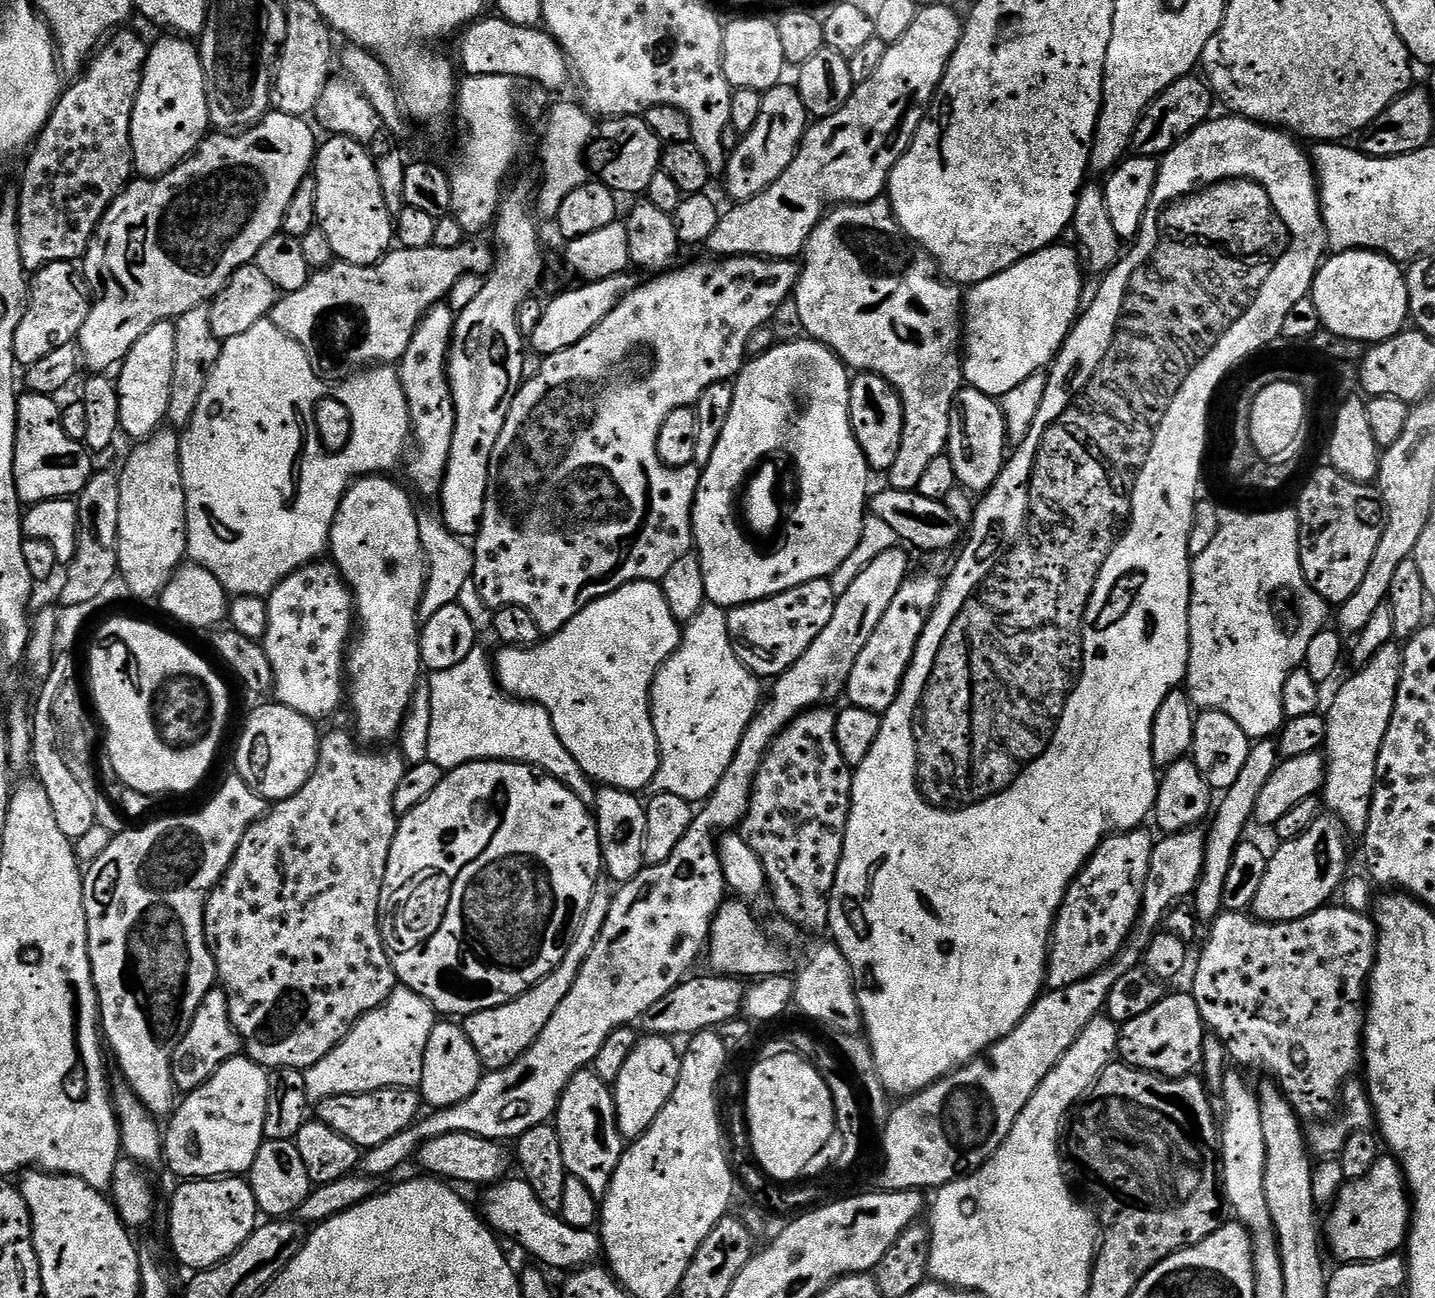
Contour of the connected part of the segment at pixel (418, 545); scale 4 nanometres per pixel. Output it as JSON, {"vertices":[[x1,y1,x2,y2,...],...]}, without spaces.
{"vertices":[[384,474,359,477,344,494,328,539,331,563,349,584,354,597,354,612,358,617,359,632,346,656,352,712,356,715,354,732,361,741,372,746,384,746,387,740,395,741,399,737,416,684,422,679,420,603,428,584,428,562,420,537,418,508,412,505,407,487,404,489,388,479,392,478]]}

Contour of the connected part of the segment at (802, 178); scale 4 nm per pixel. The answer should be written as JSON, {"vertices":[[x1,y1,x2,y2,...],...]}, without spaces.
{"vertices":[[932,4,929,8,921,7,917,11,913,25,898,42,888,45,886,58,882,58,882,66,866,78,866,82,853,87,850,98,842,110,817,119,804,133,804,141,796,156,782,170,774,183,766,186,762,194,749,200,741,200,731,205,732,209,721,215,714,234,710,234,706,245,707,251,716,258,725,256,759,256,766,260,792,260,804,251,806,242,818,226,818,222,826,214,824,200,828,206,846,204,865,204,871,200,881,199,888,186,888,176,894,166,906,154,916,136,916,131,928,112,936,91,944,77,946,66,958,50,960,39,964,33,964,20,952,8,944,4]]}

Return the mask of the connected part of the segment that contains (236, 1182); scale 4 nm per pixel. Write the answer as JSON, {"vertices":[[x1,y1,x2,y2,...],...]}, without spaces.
{"vertices":[[234,1176,189,1180,181,1185,168,1208,172,1252,191,1270,213,1268,227,1256,232,1256,258,1226,258,1209,252,1188,247,1179]]}

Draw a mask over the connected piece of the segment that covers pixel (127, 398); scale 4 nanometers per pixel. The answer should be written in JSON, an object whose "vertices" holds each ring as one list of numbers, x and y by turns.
{"vertices":[[163,320,158,322,158,326,150,326,150,330,146,330,146,334,142,334,142,338,138,338,138,342,134,342,134,346,130,350,130,354,124,359,123,364,119,365,118,373,115,377,116,389,118,390,118,410,120,411,120,426,123,435,126,437,133,436,133,441,139,442,148,439,153,432,157,431,167,421,168,407,170,406,170,382,174,382,174,338,176,337,176,326,173,321]]}

